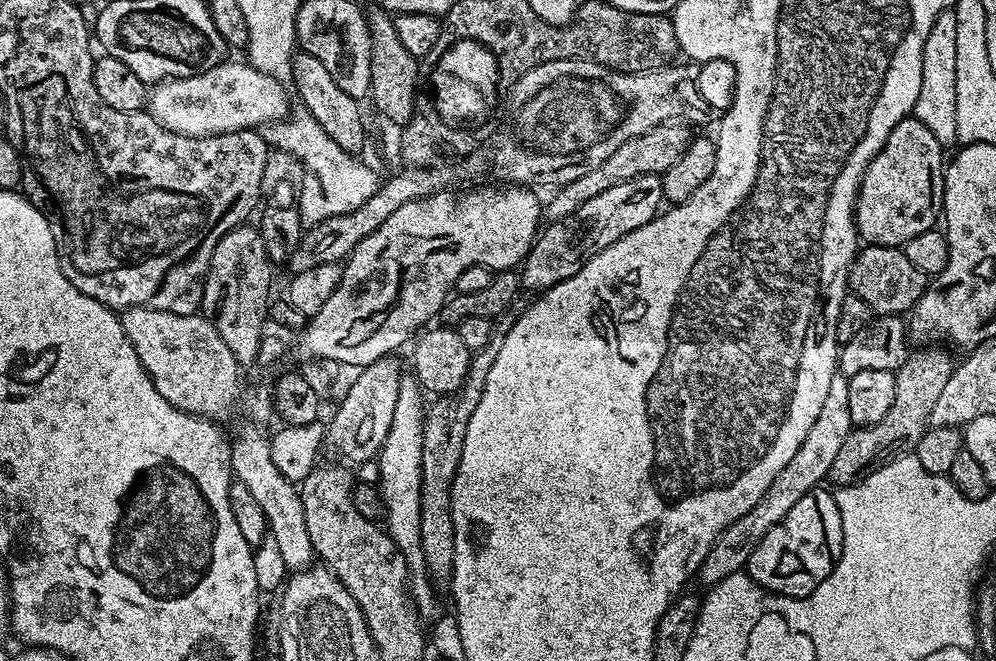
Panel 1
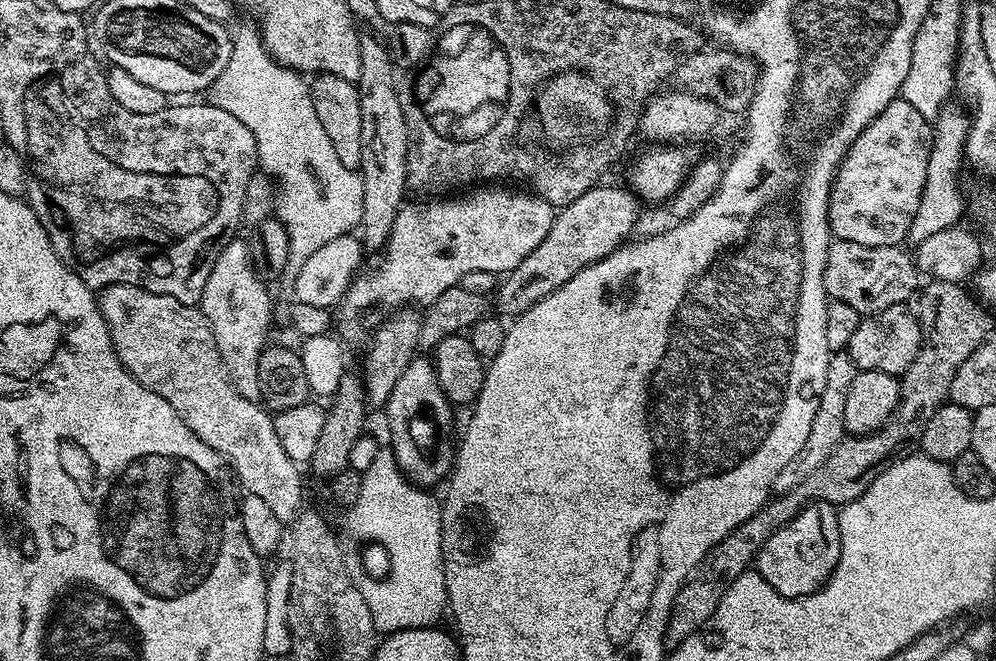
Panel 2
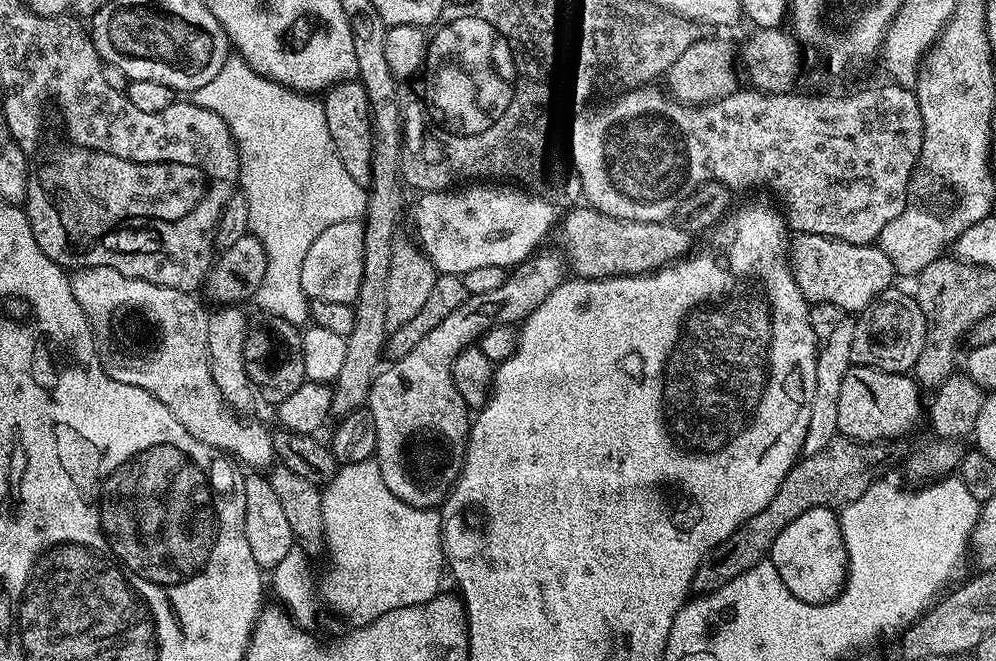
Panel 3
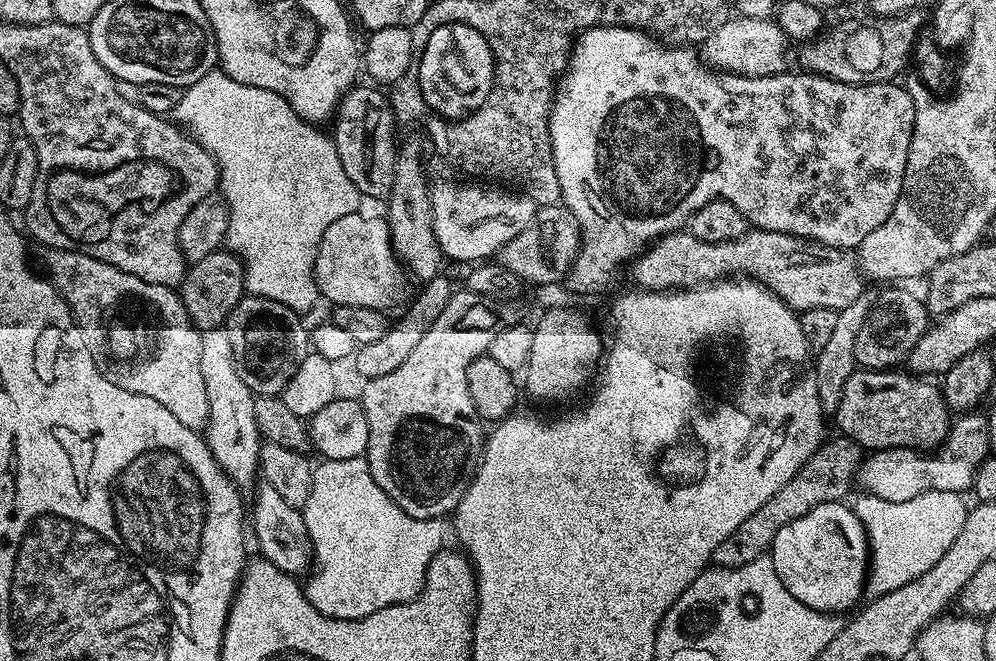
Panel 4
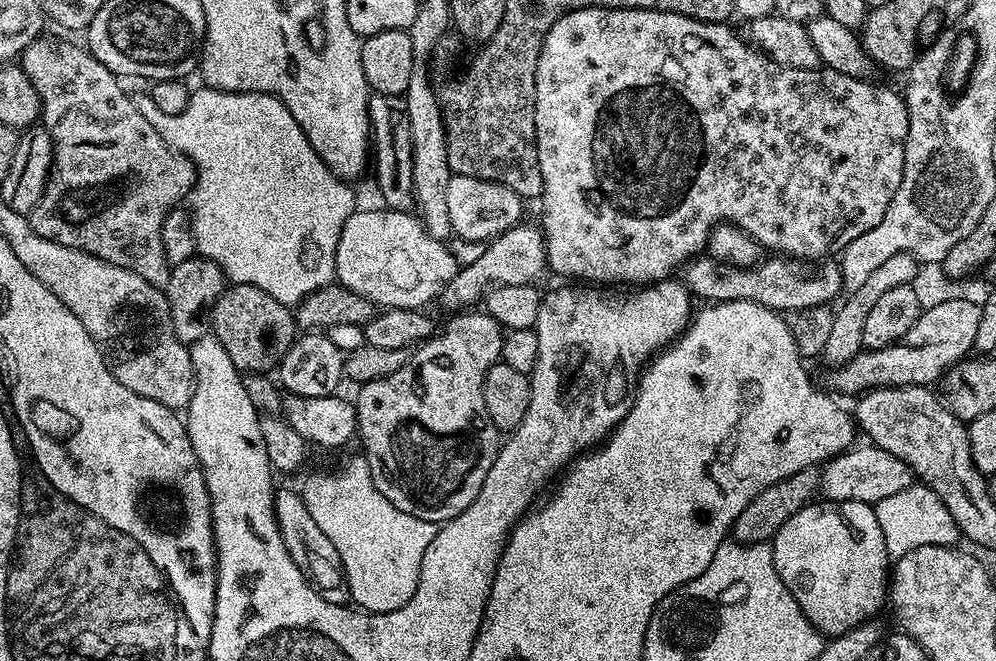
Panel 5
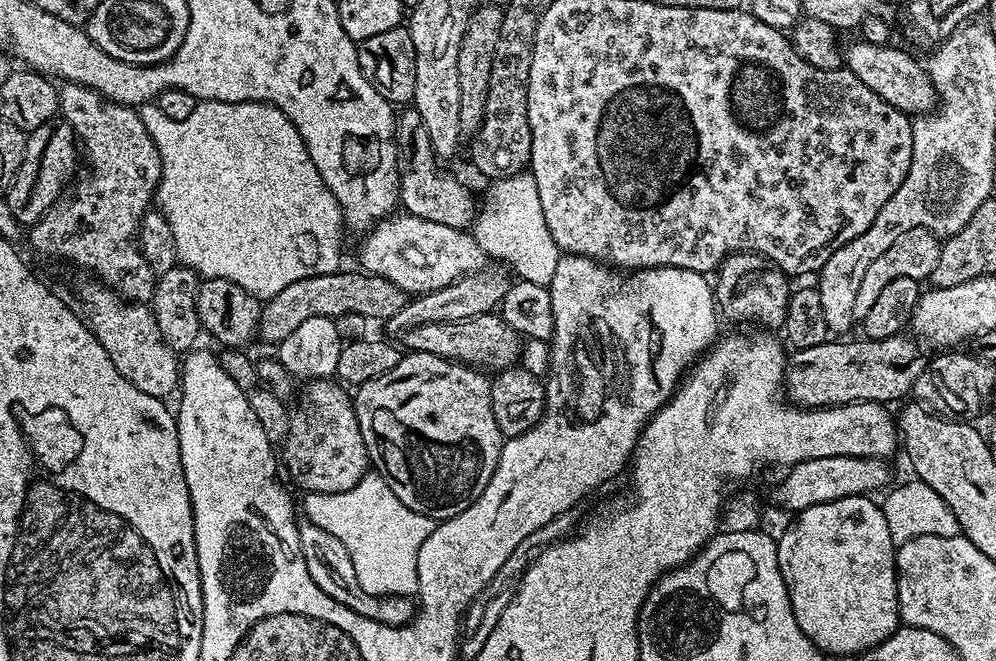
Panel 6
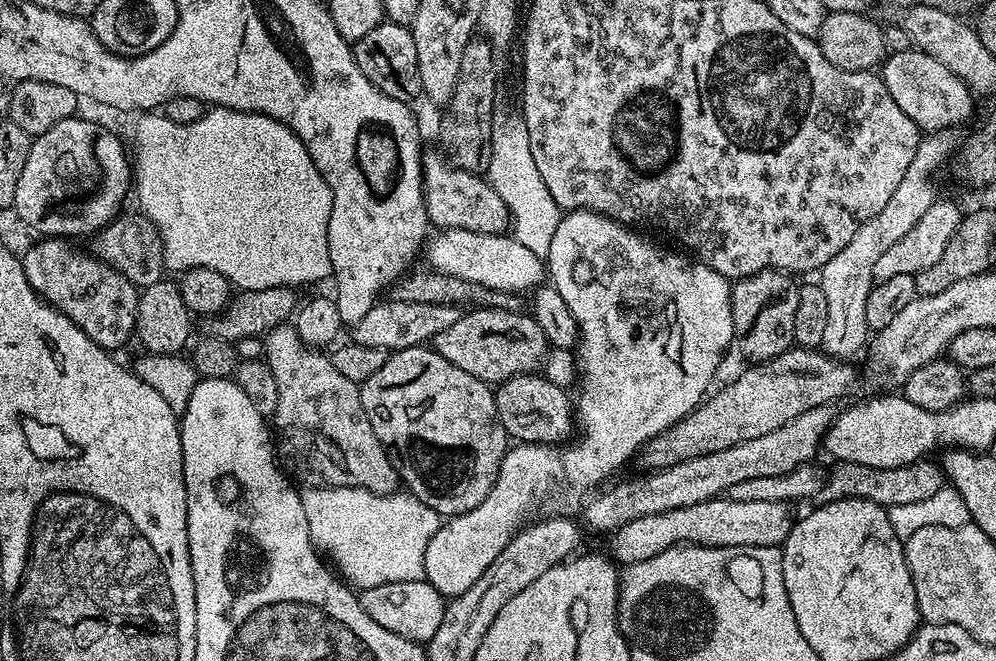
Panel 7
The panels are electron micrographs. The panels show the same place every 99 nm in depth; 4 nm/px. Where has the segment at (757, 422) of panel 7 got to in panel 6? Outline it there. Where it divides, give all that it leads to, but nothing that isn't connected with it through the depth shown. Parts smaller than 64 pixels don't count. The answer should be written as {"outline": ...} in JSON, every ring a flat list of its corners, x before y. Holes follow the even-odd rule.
{"outline":[[901,334,881,340,859,338,841,344,832,338,827,344,795,349,786,360,787,399,802,408,833,408,839,404,887,405,888,400,907,397,918,374,922,374,926,356,920,353,921,345,915,339,906,337]]}

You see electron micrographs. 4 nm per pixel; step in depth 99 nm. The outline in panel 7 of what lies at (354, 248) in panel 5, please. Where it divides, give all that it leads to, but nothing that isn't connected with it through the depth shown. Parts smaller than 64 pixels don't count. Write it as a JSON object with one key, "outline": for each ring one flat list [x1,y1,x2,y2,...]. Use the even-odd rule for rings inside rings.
{"outline":[[445,228,437,231,435,234,437,236,434,237,435,235,433,235,430,243,427,245,426,256,428,252,428,260,432,263,429,265,444,276,466,278,468,282,478,282,478,286,486,286,490,290,514,292,517,294,531,293,545,283,545,261,538,254,534,254,531,250,526,250,526,246,522,246,511,235,478,234,474,230,458,230,457,228]]}

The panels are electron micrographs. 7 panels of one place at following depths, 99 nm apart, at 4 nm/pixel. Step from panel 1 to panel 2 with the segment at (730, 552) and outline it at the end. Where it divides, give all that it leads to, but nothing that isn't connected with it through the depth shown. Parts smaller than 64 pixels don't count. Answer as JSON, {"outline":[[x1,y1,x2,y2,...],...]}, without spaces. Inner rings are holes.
{"outline":[[847,351,829,355,826,386,820,395,820,405,814,414,814,422,810,422,810,435,806,438,806,446,802,446,802,450,798,450,798,454,794,454,794,458,790,458,786,466,782,466,782,474,778,474,778,478,774,478,772,483,773,493,789,492,794,490,794,486,798,486,800,482,806,482,806,478,810,478,810,474,814,474,814,470,818,470,818,466,822,466,822,462,826,462,826,458,834,454,834,446,838,446,838,442,844,440,846,394,850,394,850,382,854,382,857,371]]}

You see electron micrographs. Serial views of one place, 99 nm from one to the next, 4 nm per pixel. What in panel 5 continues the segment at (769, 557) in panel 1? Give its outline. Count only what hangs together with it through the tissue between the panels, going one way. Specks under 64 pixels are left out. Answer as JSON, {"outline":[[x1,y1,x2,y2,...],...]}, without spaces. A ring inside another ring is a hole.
{"outline":[[841,500,820,503,813,502,798,510,794,518,778,529,770,547,778,578,782,578,790,594,794,594,802,614,806,614,821,636,831,638,841,636,860,624,867,624,879,614,890,592,890,557,873,505]]}

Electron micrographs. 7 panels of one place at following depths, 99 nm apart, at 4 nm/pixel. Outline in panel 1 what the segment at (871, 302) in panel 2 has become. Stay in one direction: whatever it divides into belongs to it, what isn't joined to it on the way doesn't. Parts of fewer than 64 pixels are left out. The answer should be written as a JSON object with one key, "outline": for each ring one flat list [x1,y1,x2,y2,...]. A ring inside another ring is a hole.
{"outline":[[877,244,861,247,848,272,848,287,851,295,862,298,873,313,882,316,904,314,904,311,915,309,917,302,926,291,926,277,906,258,900,248,887,248]]}

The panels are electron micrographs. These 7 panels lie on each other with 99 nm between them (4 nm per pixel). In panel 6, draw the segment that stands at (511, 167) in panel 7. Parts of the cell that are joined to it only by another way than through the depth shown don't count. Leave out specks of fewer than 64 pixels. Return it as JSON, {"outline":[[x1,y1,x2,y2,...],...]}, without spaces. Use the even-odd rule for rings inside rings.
{"outline":[[531,171,502,176,489,184,492,185,488,188,488,205,485,208,483,205,470,229,472,237,485,257,492,259,493,256,496,259,493,261,503,262,519,279,547,288,552,283,562,253,554,242,554,234,550,234,550,226,546,226,546,214,542,214,538,186]]}

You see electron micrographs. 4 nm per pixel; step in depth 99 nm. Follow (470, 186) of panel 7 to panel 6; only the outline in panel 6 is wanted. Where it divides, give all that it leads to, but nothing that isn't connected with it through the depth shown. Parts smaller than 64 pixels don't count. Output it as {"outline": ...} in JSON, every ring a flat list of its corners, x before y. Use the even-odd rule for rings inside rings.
{"outline":[[405,107,399,113,395,141,400,165,399,207,407,215,426,218,426,222,471,229,478,215,478,204,476,206,475,198,468,193,468,188,462,181,440,172,441,165,430,146,430,134,426,134,426,126,422,126,422,118,416,113,415,107]]}

